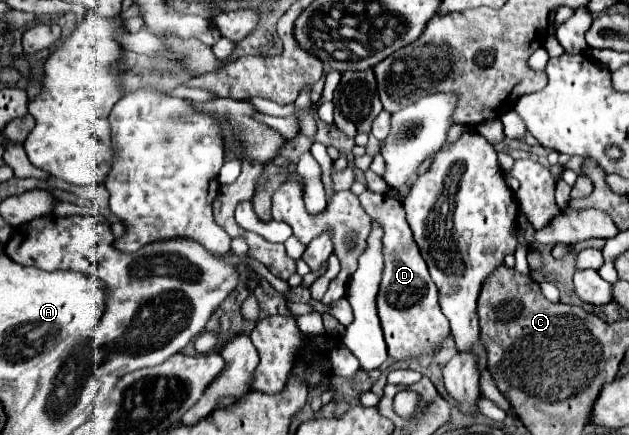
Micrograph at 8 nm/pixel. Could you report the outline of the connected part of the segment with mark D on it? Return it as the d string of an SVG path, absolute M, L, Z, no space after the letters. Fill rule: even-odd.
M370 190L360 196L362 208L382 226L382 254L384 254L384 272L380 290L376 296L378 318L382 324L384 340L388 346L388 354L394 360L408 360L414 356L434 356L440 350L442 342L450 336L450 322L440 310L438 288L434 286L428 266L422 260L418 244L414 242L414 234L410 224L406 222L406 212L400 200L390 194L374 194Z

